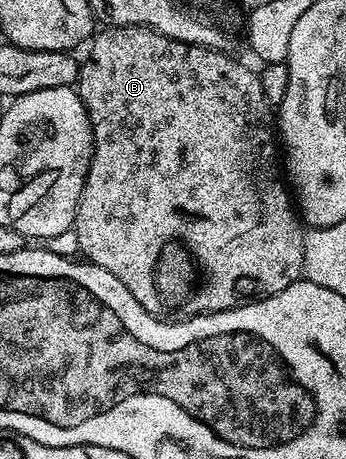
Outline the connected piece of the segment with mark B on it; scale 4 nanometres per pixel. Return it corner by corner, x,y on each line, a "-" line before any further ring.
116,25
102,31
94,34
89,45
91,50
88,51
87,58
82,58
77,82
77,92
81,103
85,103
95,144
95,150
91,153
91,166
75,212
73,228
77,235
79,253
90,264
109,271
109,275
117,275
117,279
129,287
129,295
133,295
133,299
137,299
145,311
157,318
172,321
187,321
202,313
220,313
252,301
260,301
262,297
272,297
285,291
285,287
300,280
303,277
305,225
281,176
277,121
273,116
273,106
265,99
265,91
261,91
259,73
242,65
231,53
218,53
216,49
181,43
149,27

